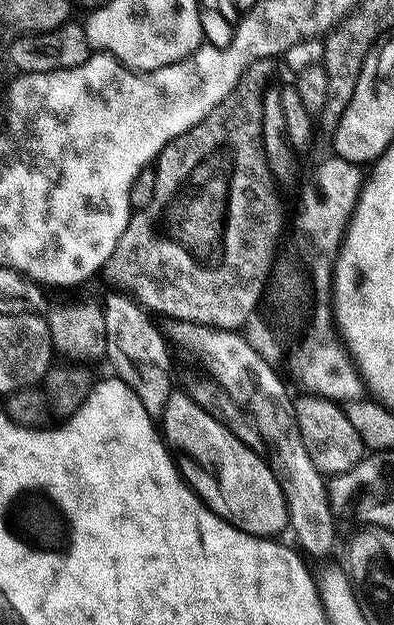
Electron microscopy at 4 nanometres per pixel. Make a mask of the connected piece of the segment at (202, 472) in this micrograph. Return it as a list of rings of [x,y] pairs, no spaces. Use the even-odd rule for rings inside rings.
[[[185,391],[170,393],[159,418],[159,429],[164,440],[189,460],[180,462],[179,465],[189,488],[209,506],[216,517],[222,517],[227,523],[253,537],[280,538],[282,536],[280,533],[283,531],[285,533],[289,529],[289,508],[280,480],[272,464],[268,460],[264,461],[255,450],[248,449],[227,426],[225,421],[216,421],[206,409],[196,405]]]

